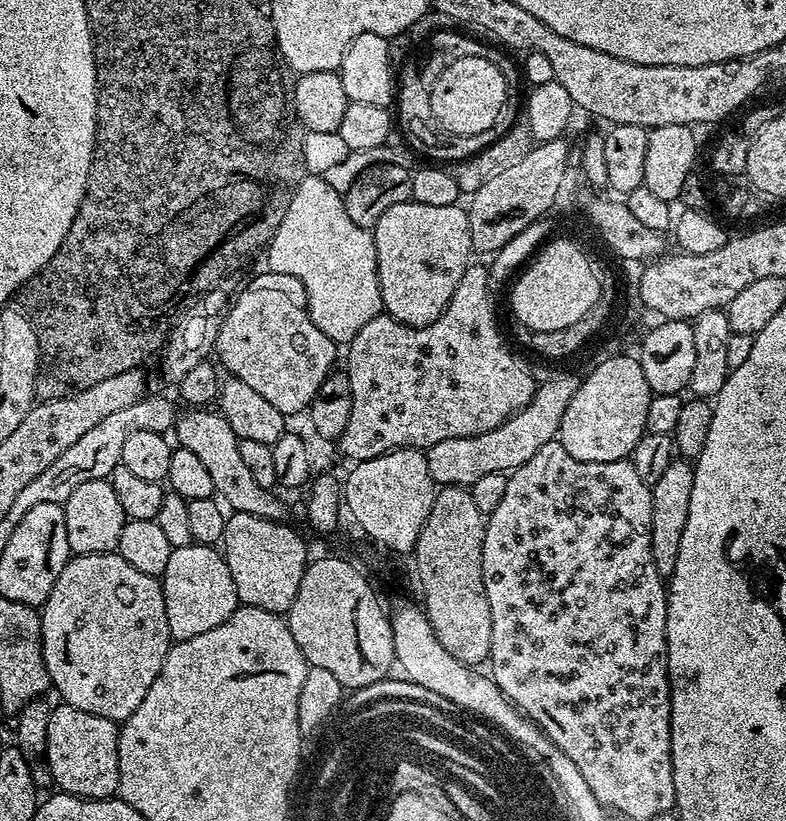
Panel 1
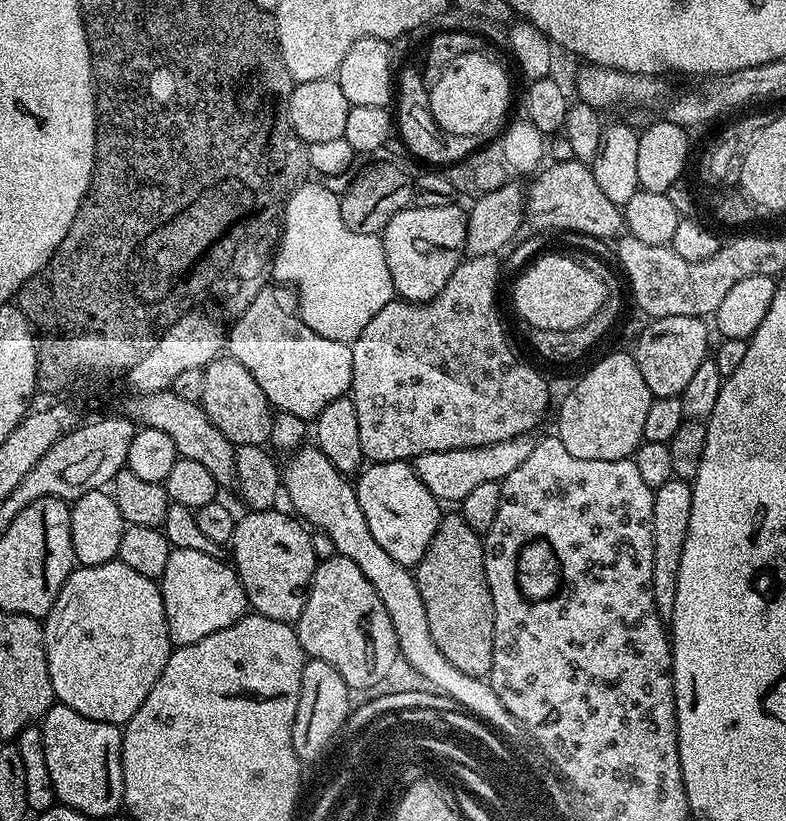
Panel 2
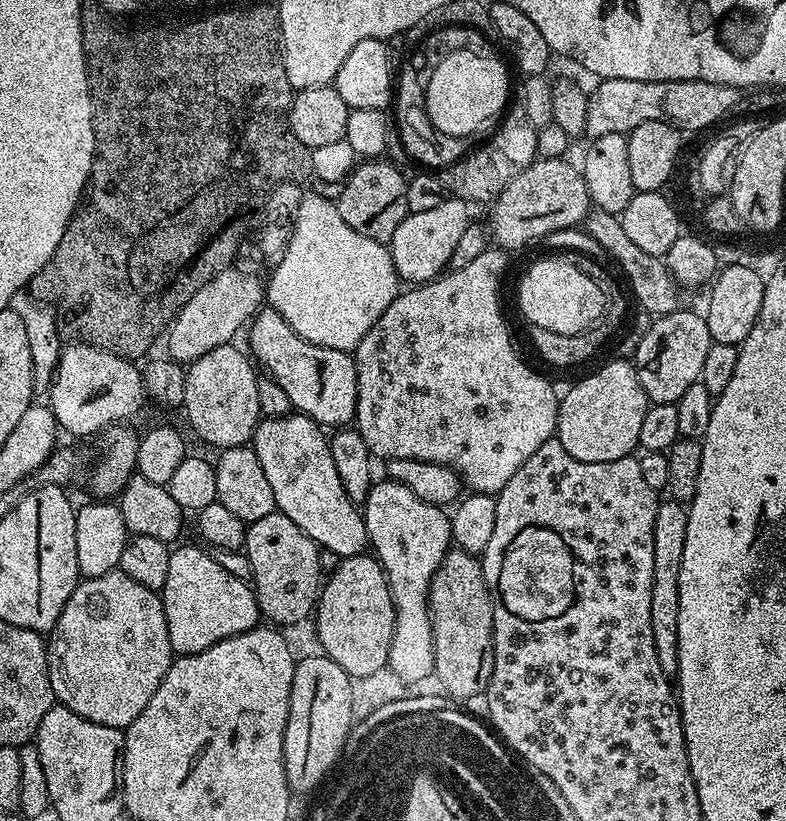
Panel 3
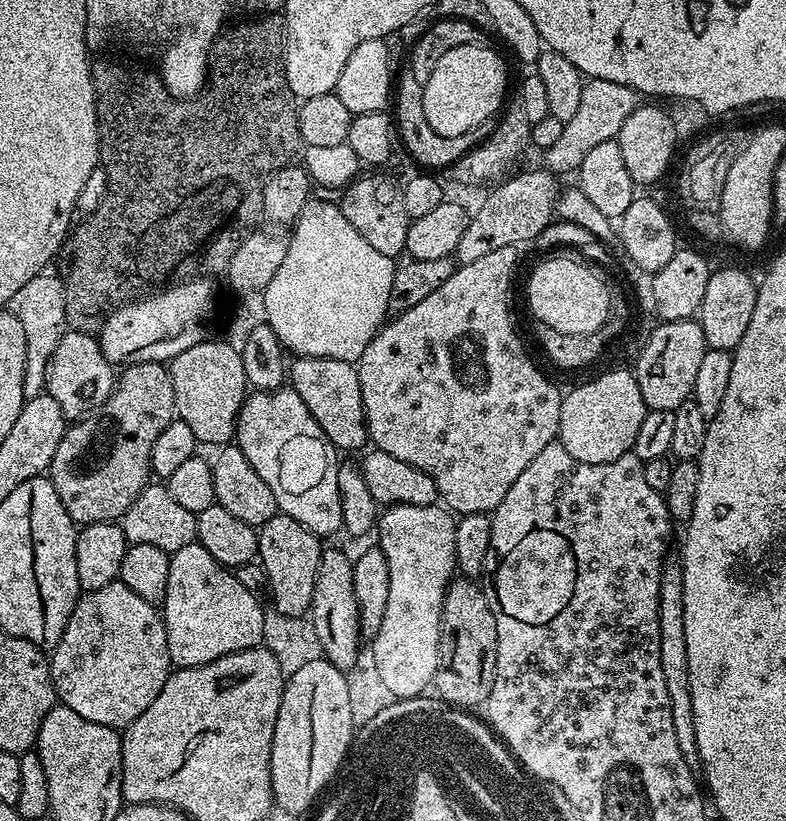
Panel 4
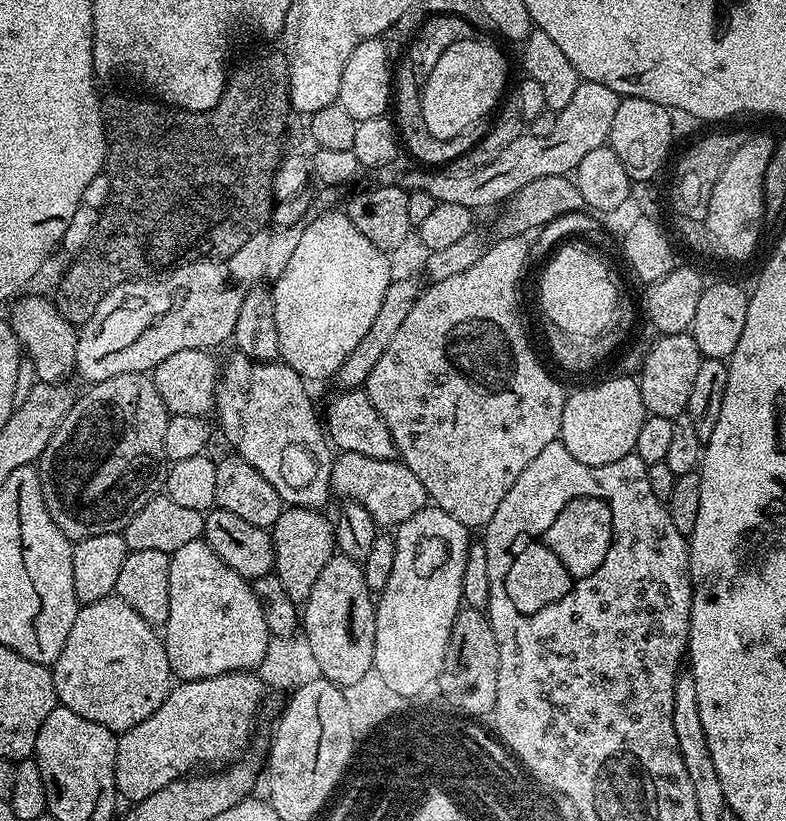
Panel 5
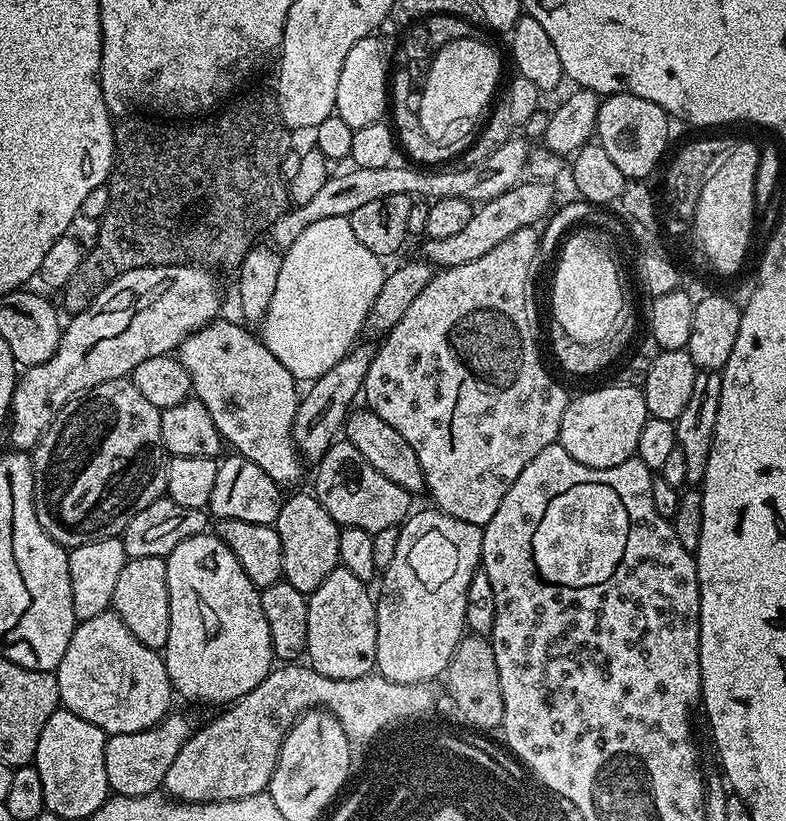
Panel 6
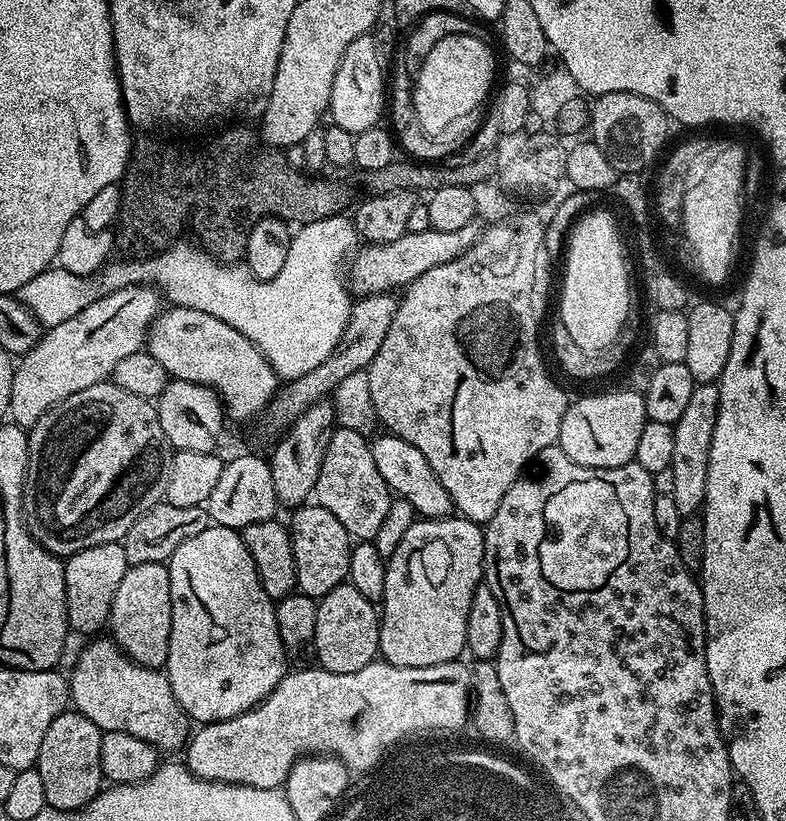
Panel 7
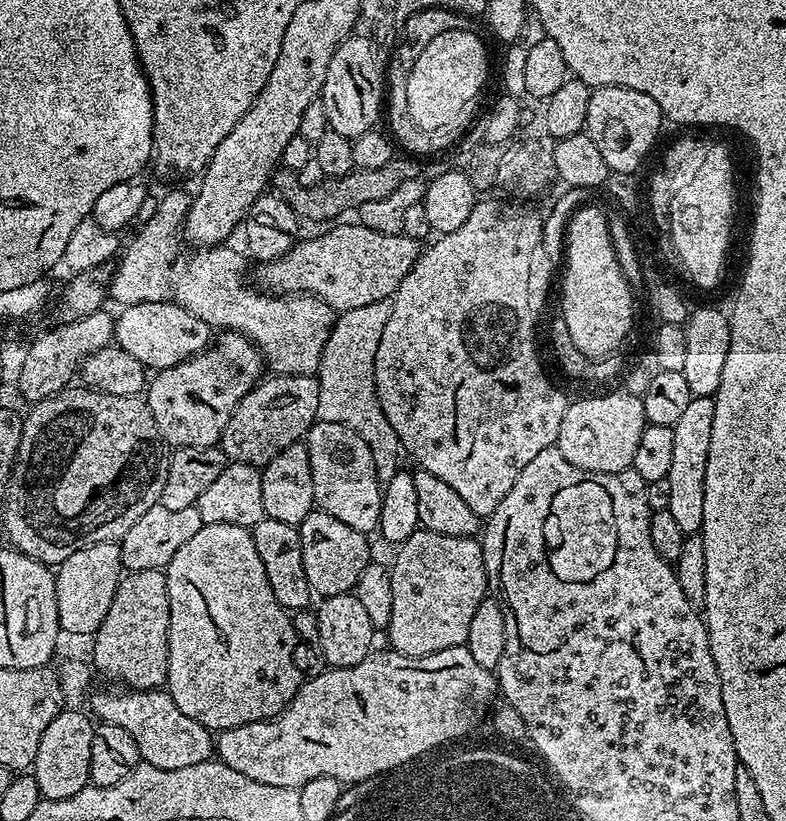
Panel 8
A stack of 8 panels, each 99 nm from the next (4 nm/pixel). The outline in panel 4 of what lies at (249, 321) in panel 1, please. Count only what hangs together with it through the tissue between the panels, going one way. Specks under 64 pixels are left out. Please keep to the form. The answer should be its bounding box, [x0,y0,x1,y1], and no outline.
[286,356,369,452]

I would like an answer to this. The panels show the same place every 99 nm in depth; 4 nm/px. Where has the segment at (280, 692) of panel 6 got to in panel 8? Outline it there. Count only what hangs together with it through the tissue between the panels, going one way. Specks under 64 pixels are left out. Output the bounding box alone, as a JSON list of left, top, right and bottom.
[214,646,498,790]

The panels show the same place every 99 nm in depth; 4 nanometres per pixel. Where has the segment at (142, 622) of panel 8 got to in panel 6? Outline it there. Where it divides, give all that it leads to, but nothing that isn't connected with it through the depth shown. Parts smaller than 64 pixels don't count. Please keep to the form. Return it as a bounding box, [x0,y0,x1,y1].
[111,558,170,650]

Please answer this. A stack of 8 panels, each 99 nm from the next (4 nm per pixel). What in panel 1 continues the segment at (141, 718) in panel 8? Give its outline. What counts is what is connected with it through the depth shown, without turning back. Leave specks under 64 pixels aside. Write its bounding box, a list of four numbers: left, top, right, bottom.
[40,551,174,722]

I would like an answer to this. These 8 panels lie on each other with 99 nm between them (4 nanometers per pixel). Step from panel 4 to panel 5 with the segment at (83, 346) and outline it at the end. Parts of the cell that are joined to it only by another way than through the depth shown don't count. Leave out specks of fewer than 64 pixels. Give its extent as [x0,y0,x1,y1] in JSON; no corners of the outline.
[11,295,77,384]

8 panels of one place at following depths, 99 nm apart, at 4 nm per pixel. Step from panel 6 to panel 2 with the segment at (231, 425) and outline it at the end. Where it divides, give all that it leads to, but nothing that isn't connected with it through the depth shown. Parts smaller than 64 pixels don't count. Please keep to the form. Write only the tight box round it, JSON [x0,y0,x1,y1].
[282,446,517,733]

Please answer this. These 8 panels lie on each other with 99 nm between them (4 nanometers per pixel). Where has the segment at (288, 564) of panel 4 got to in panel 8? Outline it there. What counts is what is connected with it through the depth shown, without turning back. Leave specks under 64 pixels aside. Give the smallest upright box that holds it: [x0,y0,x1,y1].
[298,510,370,598]

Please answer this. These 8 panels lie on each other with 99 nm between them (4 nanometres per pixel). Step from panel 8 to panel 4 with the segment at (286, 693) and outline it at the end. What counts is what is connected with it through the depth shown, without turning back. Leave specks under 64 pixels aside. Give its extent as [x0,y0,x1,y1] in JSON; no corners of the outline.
[162,542,265,668]

